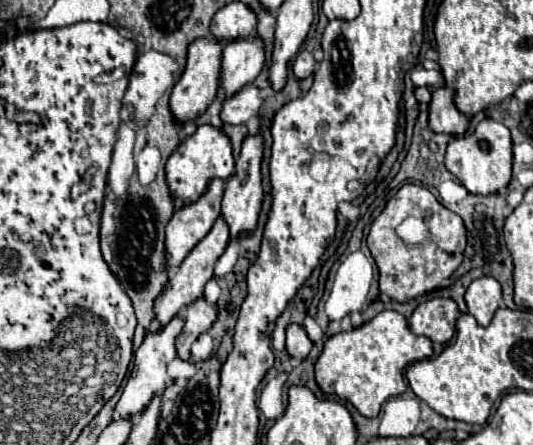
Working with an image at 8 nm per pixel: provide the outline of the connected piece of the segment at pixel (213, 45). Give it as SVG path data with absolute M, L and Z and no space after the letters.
M216 37L196 39L190 43L186 69L184 69L180 81L174 85L172 95L170 95L170 109L172 109L172 115L176 117L176 121L186 123L190 117L198 117L214 101L216 91L220 87L220 53L222 53L222 49L224 49L224 45Z

